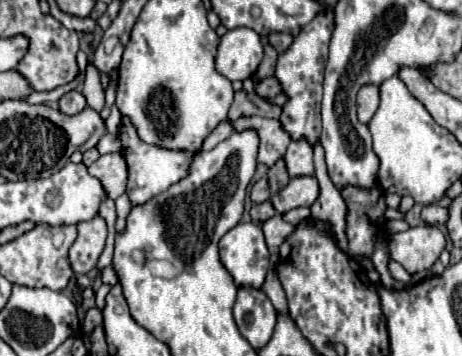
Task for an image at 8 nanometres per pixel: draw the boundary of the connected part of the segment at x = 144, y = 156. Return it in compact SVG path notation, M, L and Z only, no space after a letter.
M121 120L119 138L123 144L123 156L129 166L127 194L131 194L131 204L143 204L143 200L151 200L151 196L167 190L171 184L179 182L183 176L187 176L187 168L193 158L191 152L167 152L165 148L151 148L149 144L143 144L139 140L135 128L131 128L129 120Z

